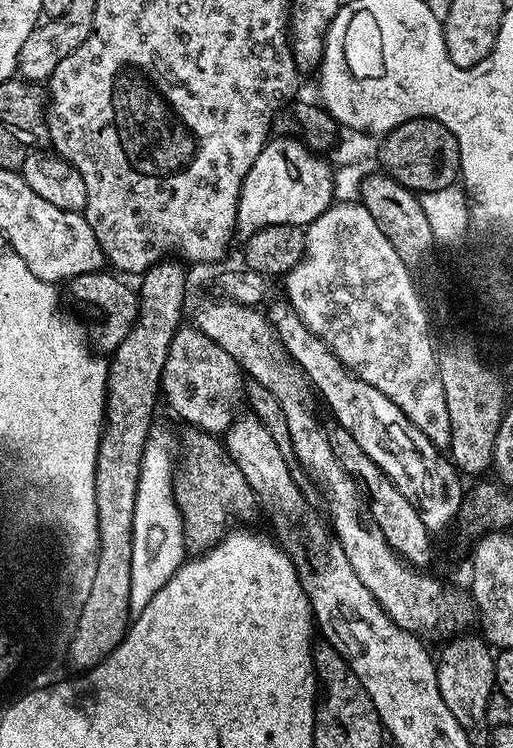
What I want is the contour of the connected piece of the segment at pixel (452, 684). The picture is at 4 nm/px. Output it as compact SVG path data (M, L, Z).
M468 634L453 637L453 641L438 656L437 672L439 689L446 706L460 725L471 729L487 717L489 699L495 693L496 659L483 637L464 635Z

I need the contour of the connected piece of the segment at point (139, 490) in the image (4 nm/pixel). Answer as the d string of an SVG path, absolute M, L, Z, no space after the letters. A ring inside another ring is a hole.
M153 427L148 433L148 444L140 459L140 481L136 487L136 501L134 502L134 522L132 523L132 561L130 562L130 598L133 609L144 608L145 602L154 598L162 586L180 568L186 559L184 547L183 518L180 516L179 506L173 496L174 466L172 468L172 455L178 452L178 436L168 428Z

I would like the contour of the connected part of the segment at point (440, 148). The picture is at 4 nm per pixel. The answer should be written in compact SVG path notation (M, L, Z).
M429 116L407 120L385 134L379 144L380 168L411 192L440 194L455 180L457 183L460 176L460 147L454 134L450 134L442 122L431 120Z

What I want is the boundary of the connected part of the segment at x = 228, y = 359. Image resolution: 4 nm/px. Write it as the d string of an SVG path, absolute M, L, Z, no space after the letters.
M182 324L172 339L164 373L167 377L188 374L188 389L184 394L172 394L168 398L171 408L188 422L187 425L213 434L227 432L232 421L237 419L236 410L242 398L244 380L246 381L243 369L232 355L202 333L200 328Z

